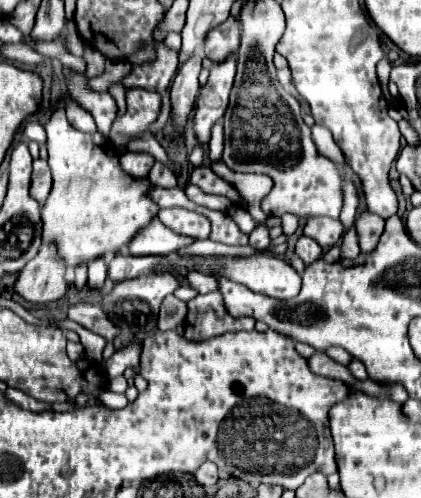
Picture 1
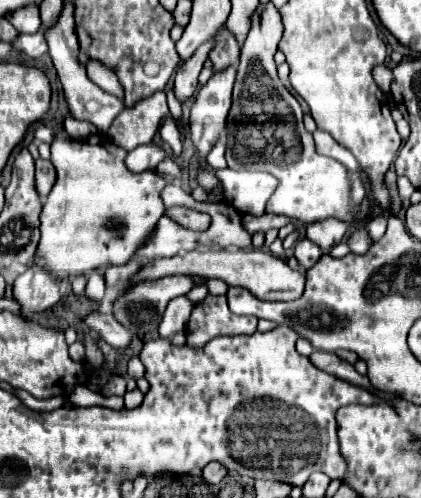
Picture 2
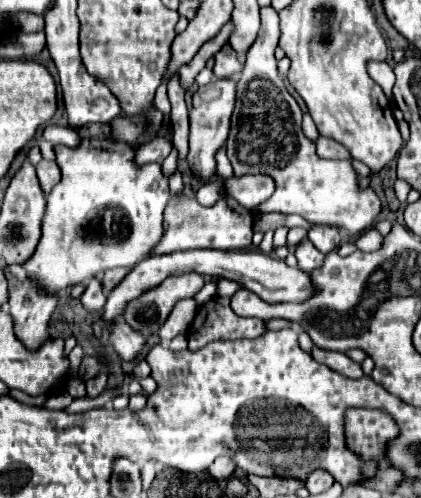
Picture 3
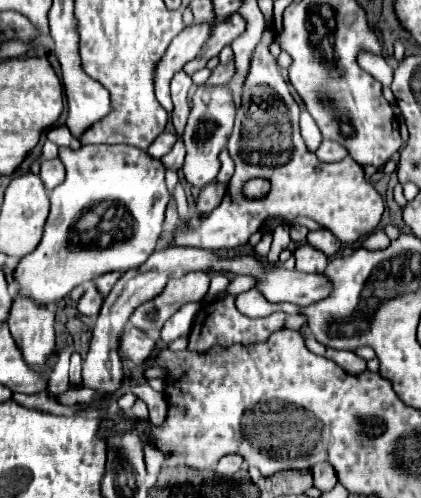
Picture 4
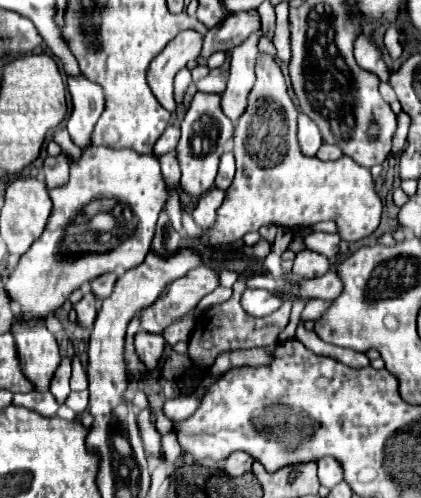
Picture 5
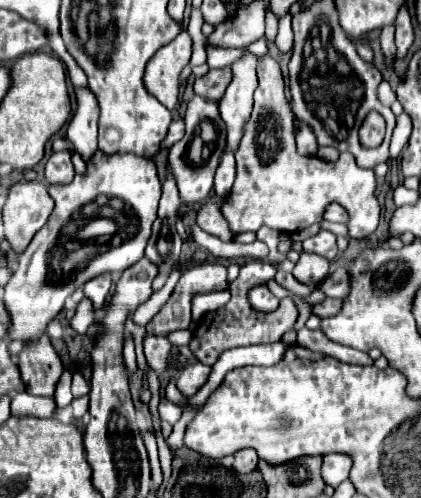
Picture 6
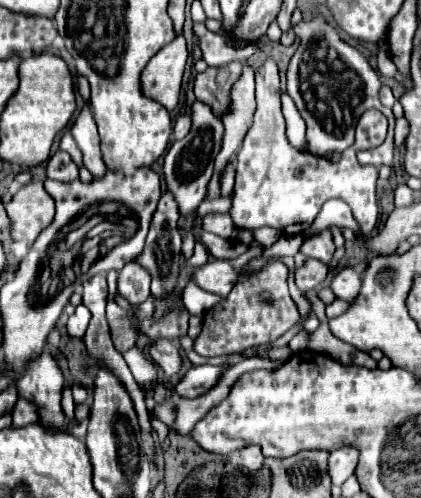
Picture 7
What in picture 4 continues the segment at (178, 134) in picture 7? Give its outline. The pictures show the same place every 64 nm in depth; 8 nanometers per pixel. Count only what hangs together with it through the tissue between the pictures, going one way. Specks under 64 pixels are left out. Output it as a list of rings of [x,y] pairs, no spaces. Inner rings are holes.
[[[162,132],[162,134],[150,144],[150,148],[148,148],[146,154],[160,160],[162,156],[166,156],[166,154],[172,150],[174,142],[176,142],[176,134],[172,134],[172,132]]]

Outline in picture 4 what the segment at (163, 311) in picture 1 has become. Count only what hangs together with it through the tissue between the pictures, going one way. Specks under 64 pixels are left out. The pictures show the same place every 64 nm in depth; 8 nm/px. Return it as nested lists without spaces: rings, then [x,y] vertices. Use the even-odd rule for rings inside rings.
[[[196,302],[196,304],[184,304],[184,308],[180,308],[180,310],[168,320],[168,324],[164,324],[164,328],[162,328],[162,332],[160,332],[160,338],[162,338],[166,344],[170,344],[172,340],[176,340],[176,338],[180,338],[180,336],[188,336],[190,328],[192,328],[192,320],[194,320],[198,308],[200,308],[200,302]]]

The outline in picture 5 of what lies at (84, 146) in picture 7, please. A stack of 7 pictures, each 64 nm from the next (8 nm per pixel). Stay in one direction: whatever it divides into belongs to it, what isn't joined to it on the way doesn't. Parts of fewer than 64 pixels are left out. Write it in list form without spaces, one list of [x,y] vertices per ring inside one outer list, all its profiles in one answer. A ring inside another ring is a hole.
[[[68,76],[68,92],[72,98],[72,114],[66,128],[72,140],[84,148],[90,144],[92,128],[104,112],[104,90],[84,76]]]

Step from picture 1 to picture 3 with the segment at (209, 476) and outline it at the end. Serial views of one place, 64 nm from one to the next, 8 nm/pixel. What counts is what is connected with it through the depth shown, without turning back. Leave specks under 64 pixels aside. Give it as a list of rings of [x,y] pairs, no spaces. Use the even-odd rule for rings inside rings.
[[[220,456],[216,462],[212,462],[212,466],[208,468],[208,474],[214,478],[214,480],[222,480],[222,478],[228,478],[234,470],[234,462],[230,456]]]

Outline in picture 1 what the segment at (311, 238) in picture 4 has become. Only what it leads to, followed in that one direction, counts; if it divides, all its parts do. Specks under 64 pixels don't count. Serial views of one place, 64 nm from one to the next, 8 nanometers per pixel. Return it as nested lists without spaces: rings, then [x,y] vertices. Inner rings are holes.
[[[308,218],[306,226],[304,226],[304,234],[314,238],[320,246],[334,246],[342,240],[344,228],[340,224],[340,220],[332,220],[332,218]]]

